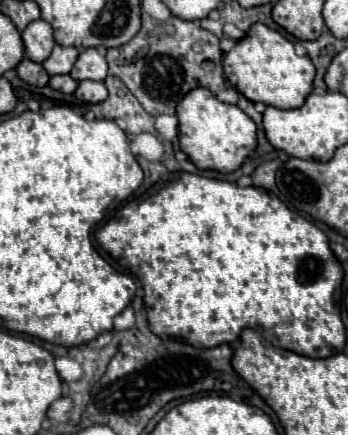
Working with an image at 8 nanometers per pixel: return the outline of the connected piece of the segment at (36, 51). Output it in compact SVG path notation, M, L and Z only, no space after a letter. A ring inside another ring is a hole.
M44 19L32 21L20 33L20 37L22 37L22 43L24 43L24 55L28 55L28 59L38 61L38 63L42 63L50 55L50 51L54 47L52 27Z

